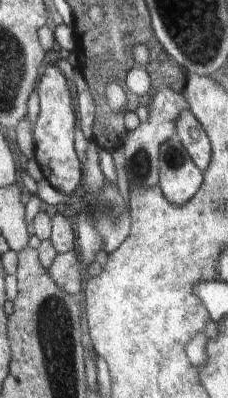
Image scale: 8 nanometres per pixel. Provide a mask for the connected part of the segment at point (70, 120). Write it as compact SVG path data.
M47 66L41 78L38 95L41 101L41 112L36 121L34 134L36 137L37 160L46 179L63 194L78 195L83 189L84 165L77 155L75 135L77 135L77 111L75 99L65 73L59 66Z

